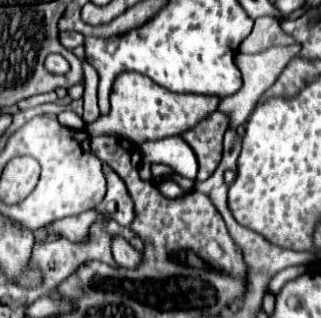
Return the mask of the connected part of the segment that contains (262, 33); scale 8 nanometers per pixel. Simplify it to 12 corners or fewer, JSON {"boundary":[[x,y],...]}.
{"boundary":[[262,16],[254,20],[240,52],[258,54],[274,44],[294,44],[280,22]]}

